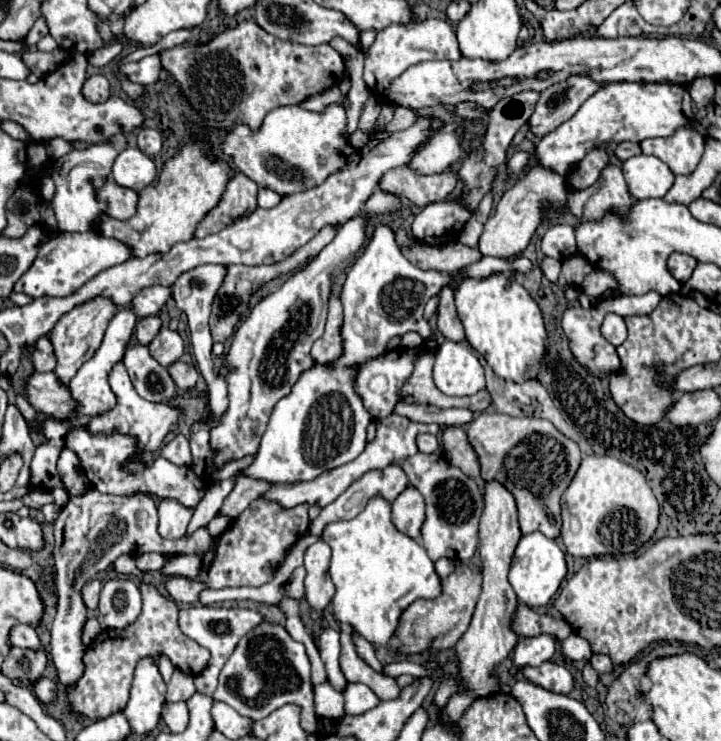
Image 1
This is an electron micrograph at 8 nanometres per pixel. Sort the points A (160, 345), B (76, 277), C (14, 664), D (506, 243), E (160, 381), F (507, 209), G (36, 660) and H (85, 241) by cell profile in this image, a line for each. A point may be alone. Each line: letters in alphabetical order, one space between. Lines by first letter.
A
B H
C G
D F
E

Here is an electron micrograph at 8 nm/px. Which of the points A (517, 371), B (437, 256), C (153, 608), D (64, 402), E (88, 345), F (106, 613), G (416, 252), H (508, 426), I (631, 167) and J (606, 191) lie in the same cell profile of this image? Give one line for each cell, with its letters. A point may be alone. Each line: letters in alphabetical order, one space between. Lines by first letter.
A
B G
C
D
E
F
H
I
J

